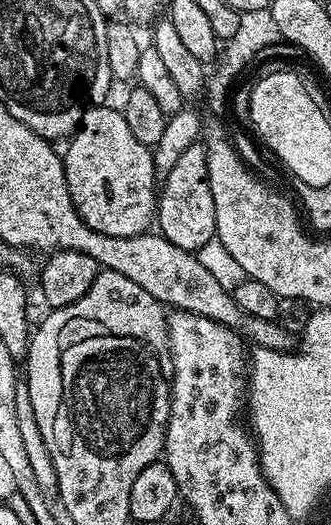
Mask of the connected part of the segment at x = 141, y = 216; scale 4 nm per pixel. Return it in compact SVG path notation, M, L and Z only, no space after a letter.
M93 106L86 109L80 119L80 127L67 141L68 149L62 152L66 186L78 214L94 230L111 236L137 236L153 227L156 214L158 177L152 161L153 149L134 138L119 107L108 107Z

